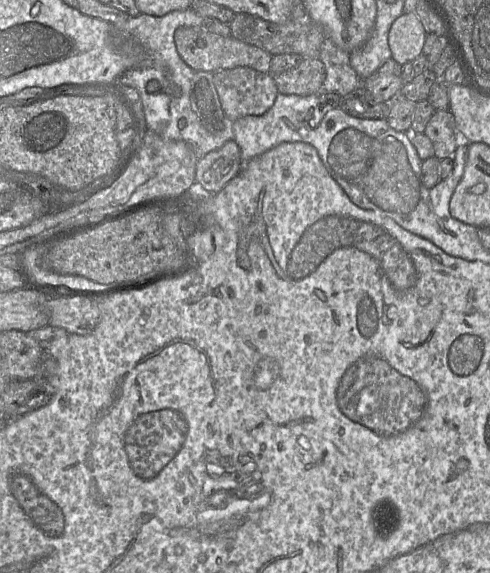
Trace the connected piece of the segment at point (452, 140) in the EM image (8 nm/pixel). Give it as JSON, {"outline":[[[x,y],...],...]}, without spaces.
{"outline":[[[436,111],[425,128],[424,134],[431,140],[434,147],[434,157],[442,160],[453,157],[460,145],[470,142],[457,129],[451,111]]]}

